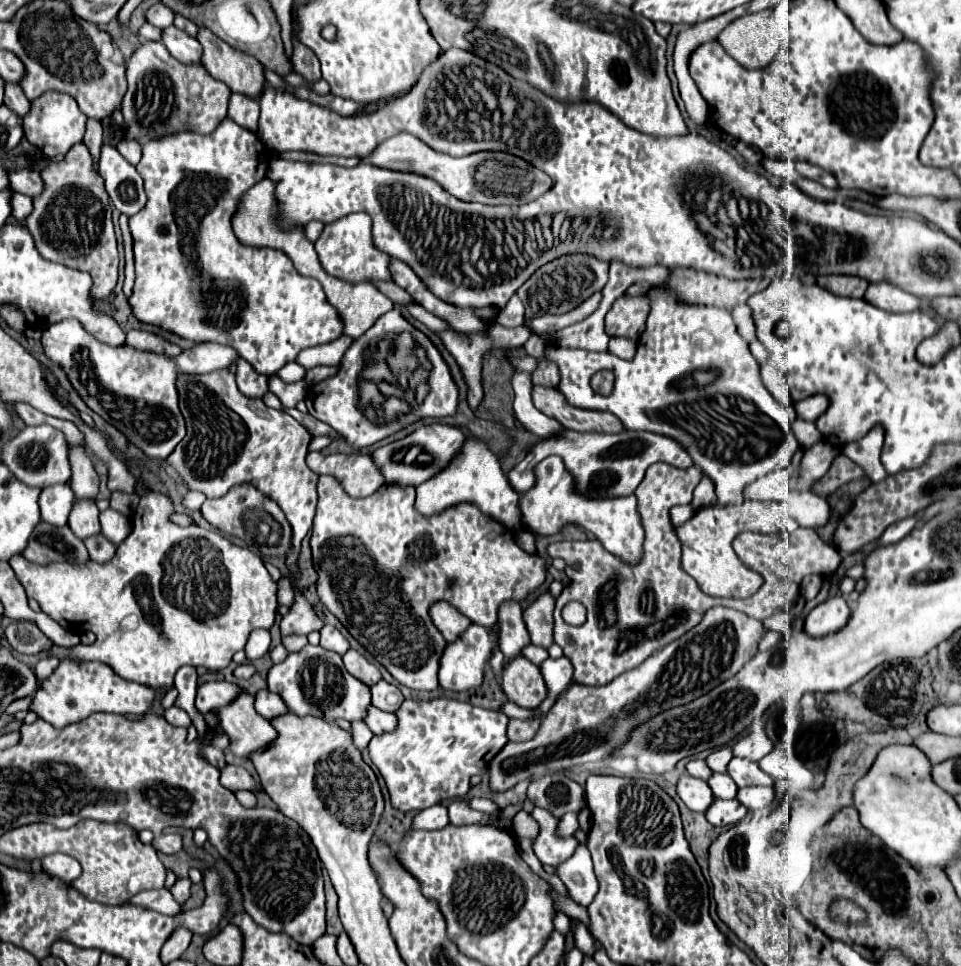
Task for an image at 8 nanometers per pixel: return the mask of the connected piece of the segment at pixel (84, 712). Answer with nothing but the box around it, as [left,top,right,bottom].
[31,661,155,727]

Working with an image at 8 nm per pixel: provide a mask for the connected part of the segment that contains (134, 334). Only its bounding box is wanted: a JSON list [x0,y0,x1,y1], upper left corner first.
[127,329,179,355]

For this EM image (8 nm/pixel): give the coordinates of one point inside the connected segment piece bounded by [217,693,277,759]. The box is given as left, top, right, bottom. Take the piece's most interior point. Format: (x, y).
(249, 732)

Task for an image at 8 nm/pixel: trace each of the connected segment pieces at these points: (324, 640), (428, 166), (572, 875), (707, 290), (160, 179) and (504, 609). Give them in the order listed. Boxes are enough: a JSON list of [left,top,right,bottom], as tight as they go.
[[321,625,349,655],[367,133,551,205],[557,829,597,907],[667,269,767,309],[129,119,343,375],[499,603,531,659]]

